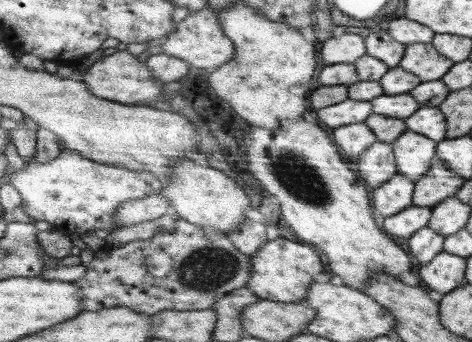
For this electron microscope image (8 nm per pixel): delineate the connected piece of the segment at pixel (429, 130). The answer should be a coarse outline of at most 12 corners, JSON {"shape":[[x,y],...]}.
{"shape":[[438,107],[419,108],[405,118],[408,131],[437,142],[446,138]]}

